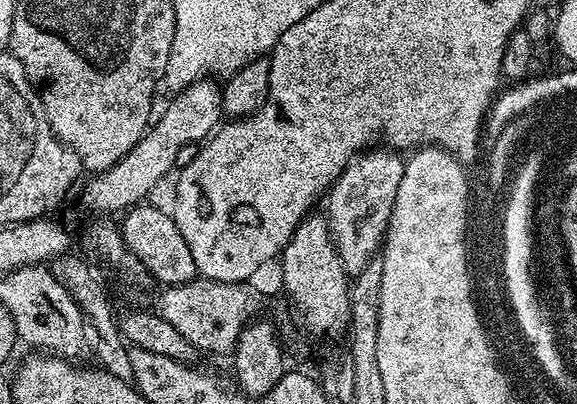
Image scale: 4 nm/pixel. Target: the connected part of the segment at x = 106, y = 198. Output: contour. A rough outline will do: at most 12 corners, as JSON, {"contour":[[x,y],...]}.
{"contour":[[182,88],[108,171],[84,182],[95,213],[126,212],[220,126],[223,88]]}

